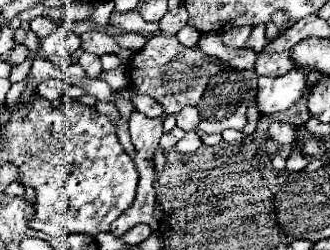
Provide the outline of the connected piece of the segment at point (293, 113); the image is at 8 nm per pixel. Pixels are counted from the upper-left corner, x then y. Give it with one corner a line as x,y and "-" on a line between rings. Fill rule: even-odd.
307,85
303,96
294,104
293,107
282,112
273,113
273,115
268,115
267,119
287,122
296,126
303,125
310,118
310,114
306,108
307,95
309,94
309,91

